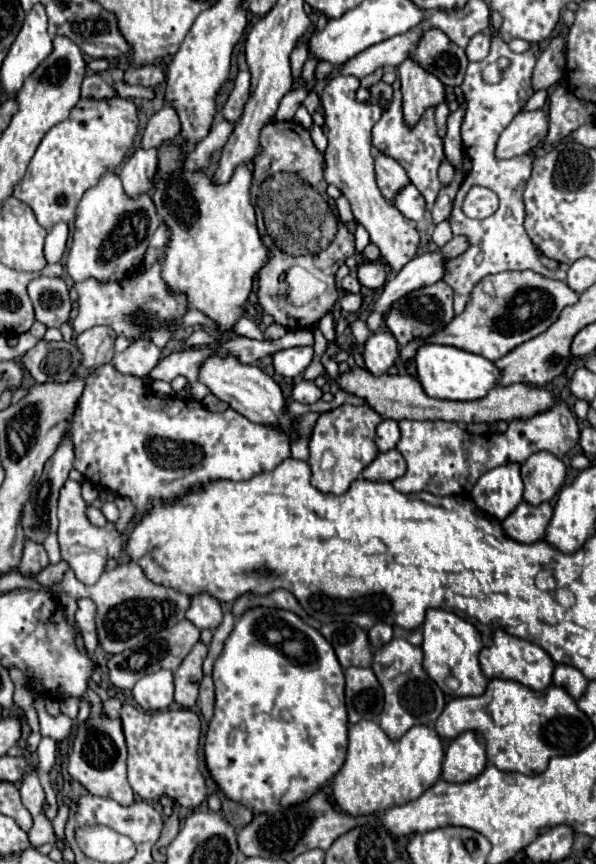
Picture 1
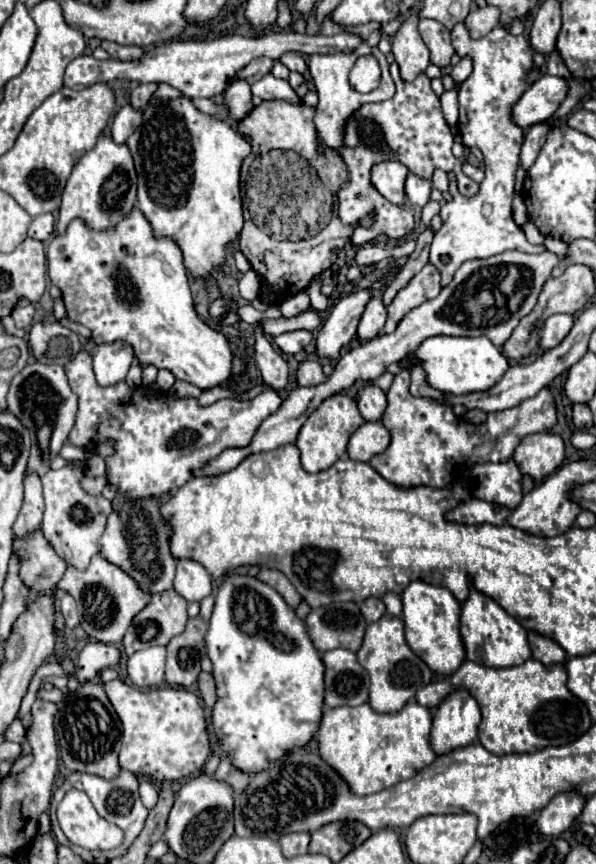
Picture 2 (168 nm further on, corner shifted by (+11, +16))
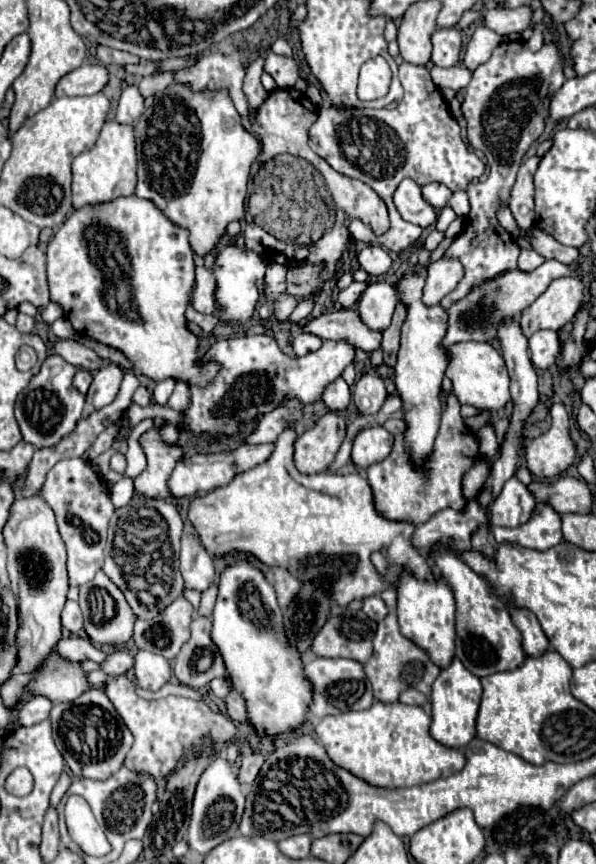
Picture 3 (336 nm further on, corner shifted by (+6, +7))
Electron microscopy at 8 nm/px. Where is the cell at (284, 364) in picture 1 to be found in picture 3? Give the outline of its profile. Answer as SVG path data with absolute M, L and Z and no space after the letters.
M297 333L293 339L293 351L297 357L303 357L311 351L317 351L323 345L323 339L319 339L317 335L309 335L309 333Z

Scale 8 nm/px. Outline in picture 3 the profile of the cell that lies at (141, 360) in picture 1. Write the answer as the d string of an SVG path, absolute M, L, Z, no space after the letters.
M107 363L99 371L95 371L93 383L91 383L89 393L87 393L87 403L95 409L109 405L119 393L123 375L125 375L125 369L121 365L115 365L115 363Z

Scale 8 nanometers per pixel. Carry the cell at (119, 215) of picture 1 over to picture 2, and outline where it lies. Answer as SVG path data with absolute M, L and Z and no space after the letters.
M102 134L92 150L82 154L68 178L62 194L62 206L58 216L58 232L64 232L74 218L86 220L94 230L102 230L120 222L136 206L136 172L132 154L126 144L116 144L110 134Z

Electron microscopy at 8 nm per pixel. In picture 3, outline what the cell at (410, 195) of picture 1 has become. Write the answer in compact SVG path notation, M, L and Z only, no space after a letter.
M429 183L429 185L421 187L421 191L423 191L423 199L425 199L435 211L439 211L439 209L447 203L449 193L451 193L451 189L447 189L447 187L441 185L441 183Z

